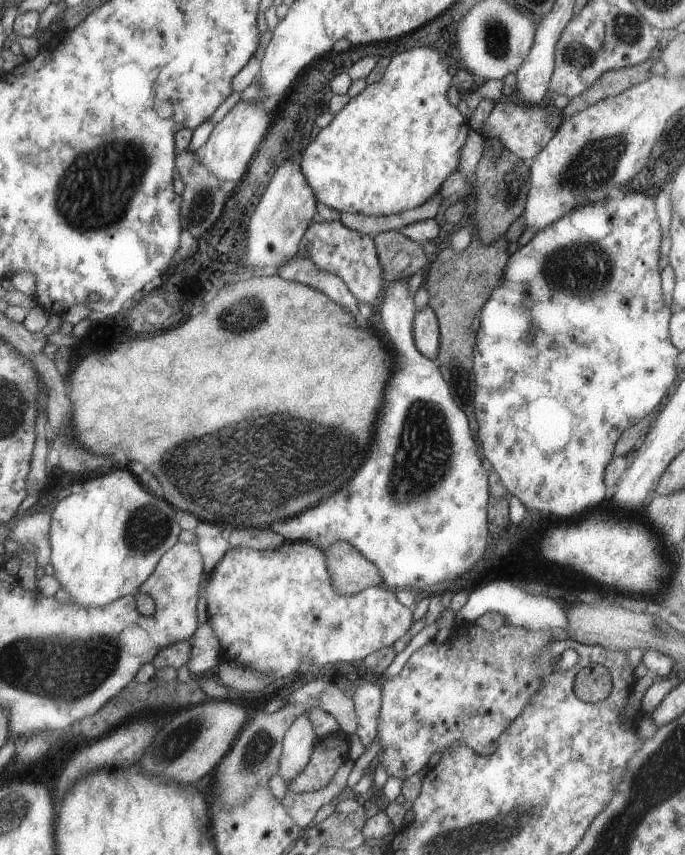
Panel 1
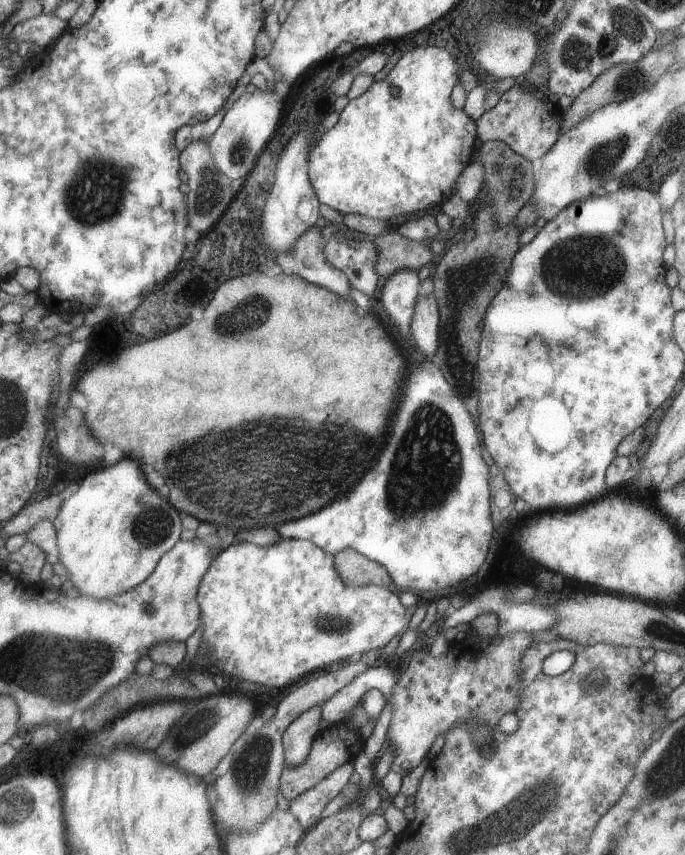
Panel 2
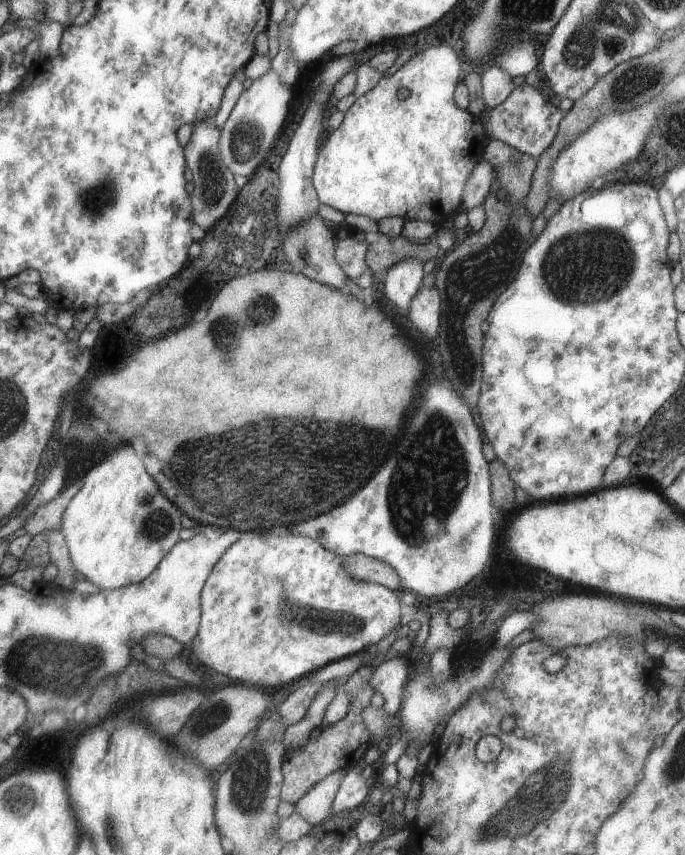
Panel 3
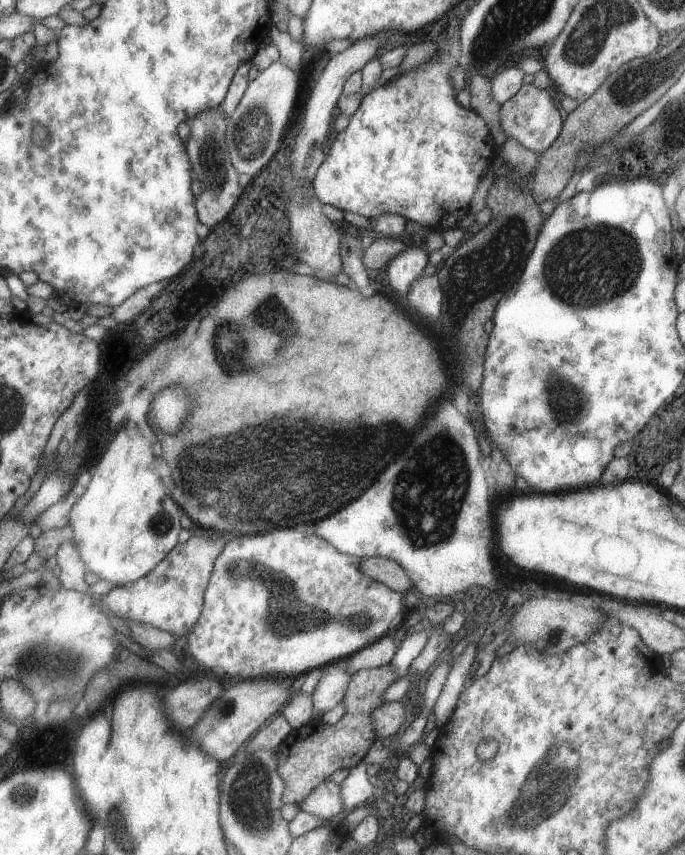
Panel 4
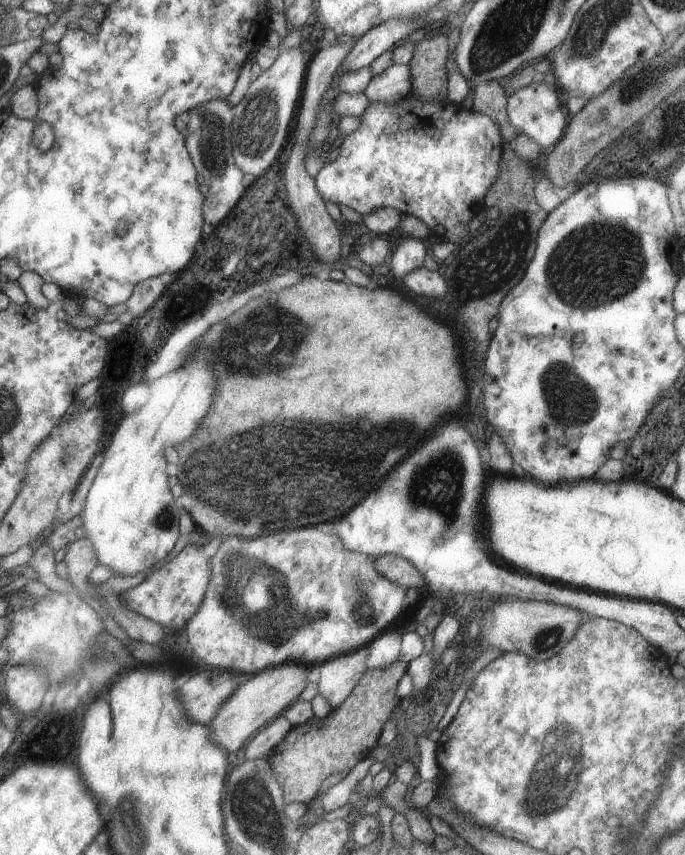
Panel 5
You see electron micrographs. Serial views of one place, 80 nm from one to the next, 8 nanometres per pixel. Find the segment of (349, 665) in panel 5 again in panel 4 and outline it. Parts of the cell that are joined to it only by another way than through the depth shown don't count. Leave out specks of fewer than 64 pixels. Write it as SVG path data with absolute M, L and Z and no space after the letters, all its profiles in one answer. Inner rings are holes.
M344 661L327 664L321 671L320 680L311 699L314 712L323 716L343 702L353 674L347 669Z

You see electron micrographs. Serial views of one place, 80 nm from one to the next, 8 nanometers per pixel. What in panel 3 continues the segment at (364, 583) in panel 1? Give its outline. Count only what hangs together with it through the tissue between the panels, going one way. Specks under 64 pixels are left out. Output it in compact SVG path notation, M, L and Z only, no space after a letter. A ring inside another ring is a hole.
M362 553L351 554L345 557L344 566L356 580L382 585L390 590L402 588L397 572L383 560Z

